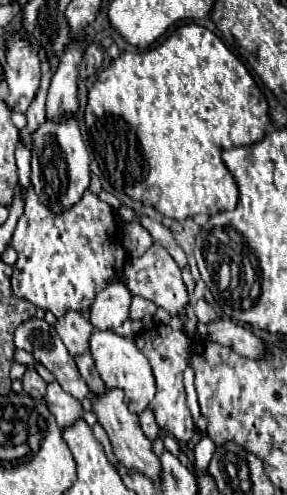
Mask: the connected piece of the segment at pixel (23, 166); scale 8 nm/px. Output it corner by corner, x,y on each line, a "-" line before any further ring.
20,142
16,150
16,164
18,164
18,176
20,176
20,190
24,196
26,188
30,186
30,150
24,148

